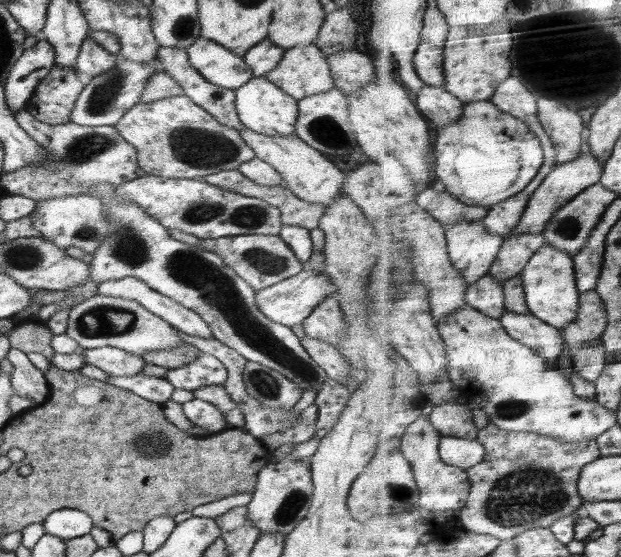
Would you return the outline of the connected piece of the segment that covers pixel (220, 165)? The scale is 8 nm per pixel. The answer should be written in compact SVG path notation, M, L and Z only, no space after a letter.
M170 96L132 106L114 126L119 134L137 149L137 160L146 174L171 179L201 179L208 174L235 170L241 163L256 157L255 151L246 144L241 133L216 121L204 108L197 106L188 96Z

